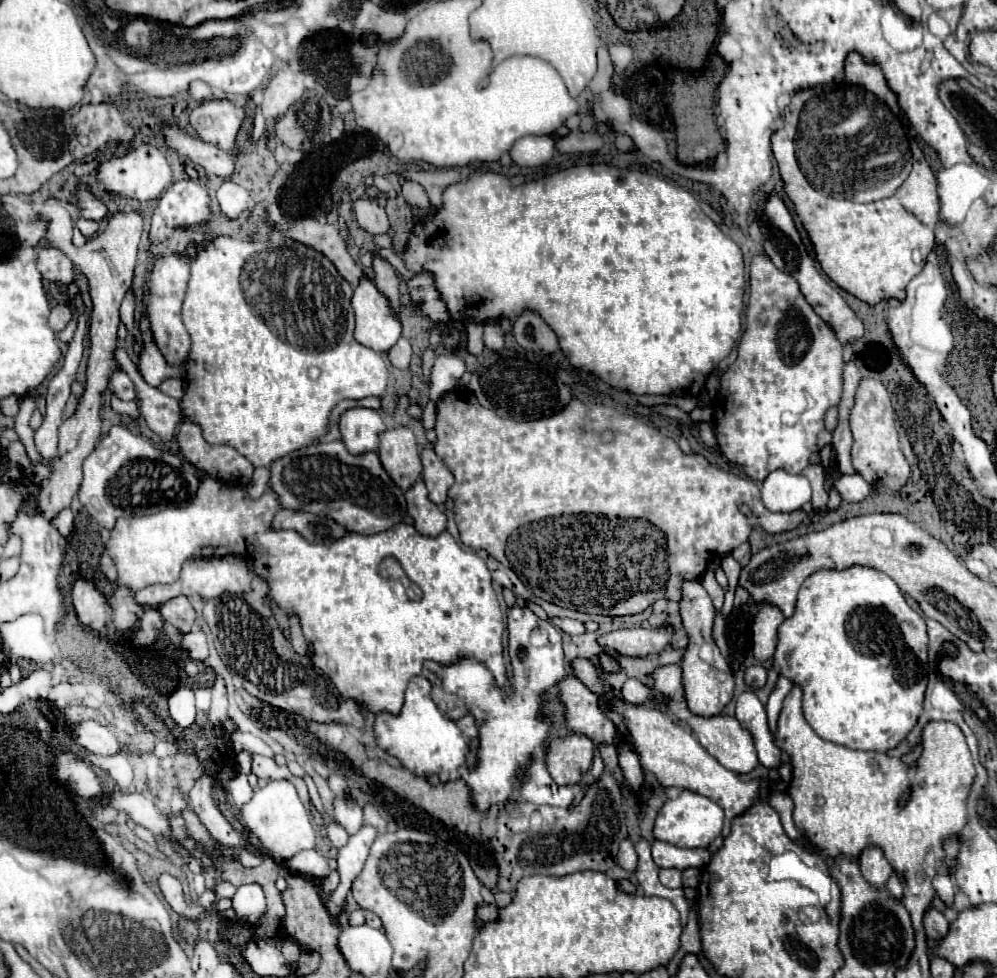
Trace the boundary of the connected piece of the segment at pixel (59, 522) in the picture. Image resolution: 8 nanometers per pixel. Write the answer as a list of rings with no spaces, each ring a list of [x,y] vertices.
[[[63,509],[63,511],[59,513],[59,517],[53,519],[53,525],[59,529],[61,535],[67,537],[67,535],[71,533],[71,527],[73,527],[73,511],[71,511],[71,509]]]

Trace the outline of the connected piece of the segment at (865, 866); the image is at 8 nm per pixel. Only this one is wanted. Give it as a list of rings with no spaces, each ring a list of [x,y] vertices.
[[[867,847],[859,857],[859,867],[865,879],[873,883],[875,887],[881,887],[887,883],[889,875],[893,873],[893,867],[885,859],[885,853],[879,847]]]

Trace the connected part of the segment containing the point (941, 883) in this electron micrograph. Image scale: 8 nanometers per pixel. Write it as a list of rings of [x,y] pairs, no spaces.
[[[937,873],[935,879],[933,879],[933,889],[937,891],[937,895],[943,899],[943,903],[945,903],[947,907],[953,905],[955,893],[959,891],[955,879],[953,879],[949,873]]]

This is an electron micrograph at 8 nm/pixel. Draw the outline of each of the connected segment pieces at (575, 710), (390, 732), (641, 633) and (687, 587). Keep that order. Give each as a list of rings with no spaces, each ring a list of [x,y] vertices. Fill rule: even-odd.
[[[563,677],[557,683],[561,703],[565,707],[567,727],[587,735],[595,743],[615,743],[615,727],[605,719],[597,705],[597,695],[591,693],[579,679]]]
[[[413,677],[409,681],[409,687],[405,691],[405,703],[399,715],[393,715],[389,711],[381,711],[375,715],[373,733],[377,745],[389,755],[397,757],[401,765],[413,775],[425,779],[429,775],[439,775],[439,779],[443,781],[447,777],[449,781],[457,781],[461,777],[459,769],[467,761],[469,743],[463,737],[457,723],[439,711],[439,707],[431,699],[431,683],[425,677]]]
[[[659,627],[659,629],[617,629],[605,635],[597,637],[597,643],[603,649],[611,649],[625,657],[647,657],[653,653],[663,651],[671,641],[671,627]]]
[[[699,579],[683,581],[683,597],[681,597],[679,605],[681,605],[683,629],[689,635],[689,645],[687,645],[683,661],[681,661],[685,701],[687,701],[687,707],[689,707],[689,711],[693,715],[713,717],[713,715],[719,715],[723,711],[723,707],[733,697],[733,675],[731,675],[731,669],[729,669],[727,661],[723,659],[723,655],[719,653],[717,645],[711,639],[715,607],[711,603],[709,593],[699,583]]]

